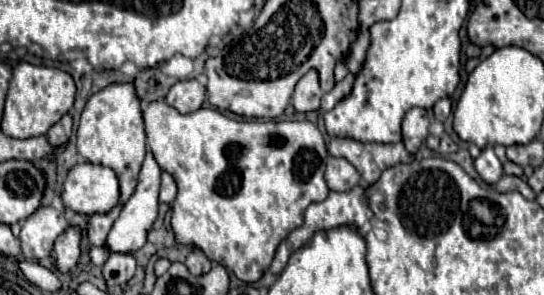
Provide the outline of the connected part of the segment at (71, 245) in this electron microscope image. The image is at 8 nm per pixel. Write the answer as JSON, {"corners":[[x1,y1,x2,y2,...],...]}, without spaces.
{"corners":[[73,227,65,229,63,235,57,237,55,249,53,249,55,251,55,269,57,271,69,273,77,265,77,259,81,255,79,241,81,241,81,233]]}

